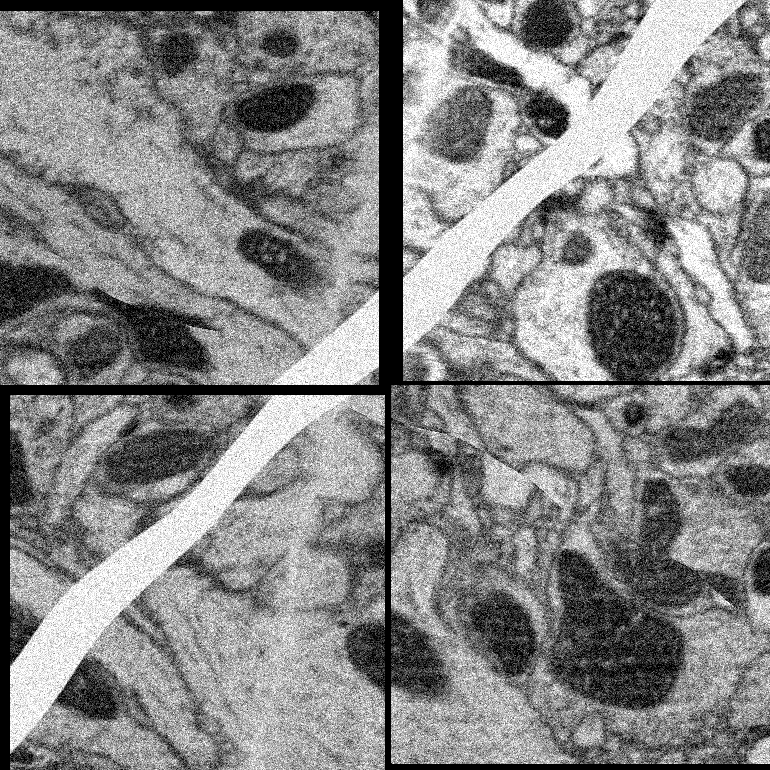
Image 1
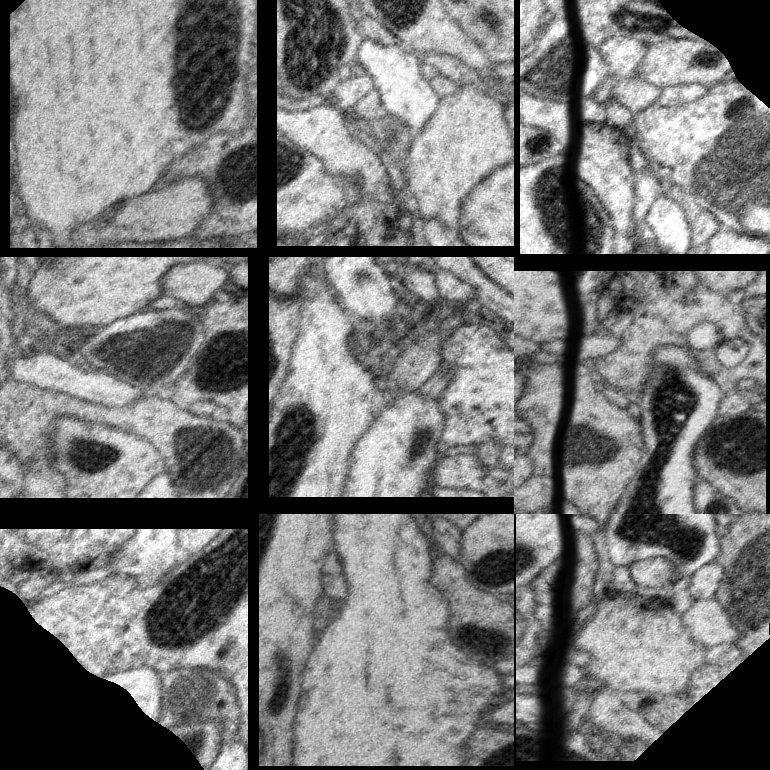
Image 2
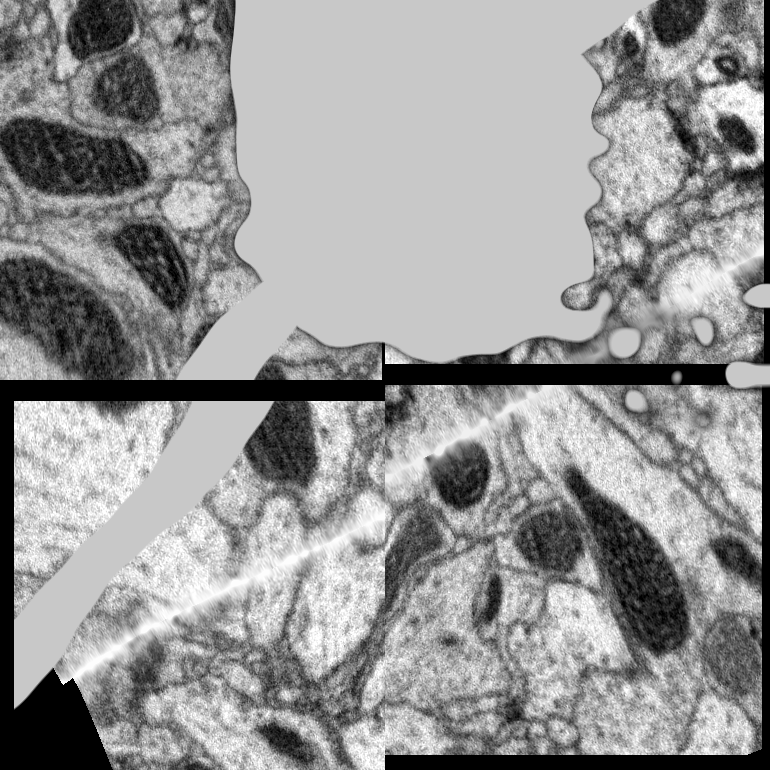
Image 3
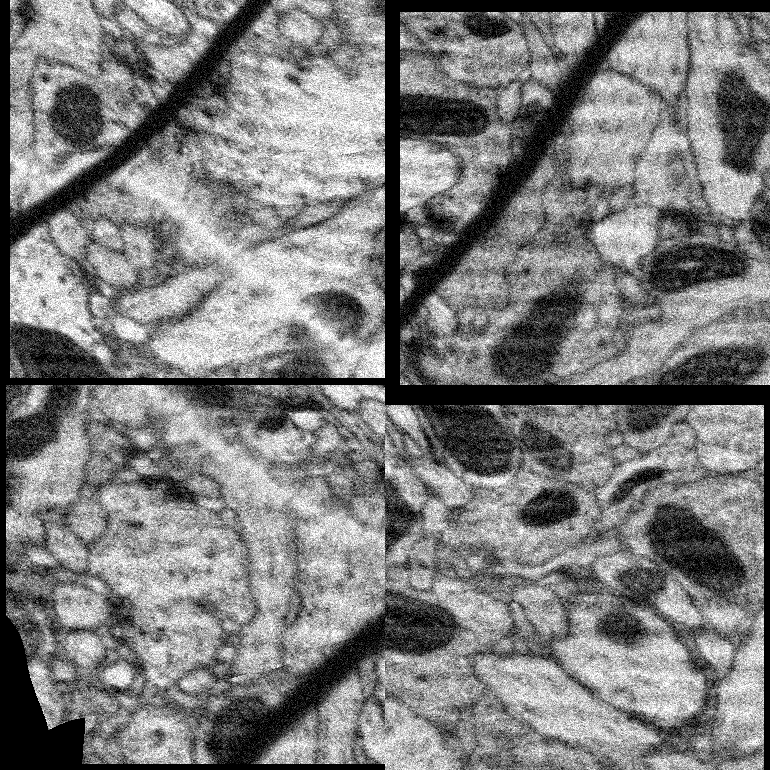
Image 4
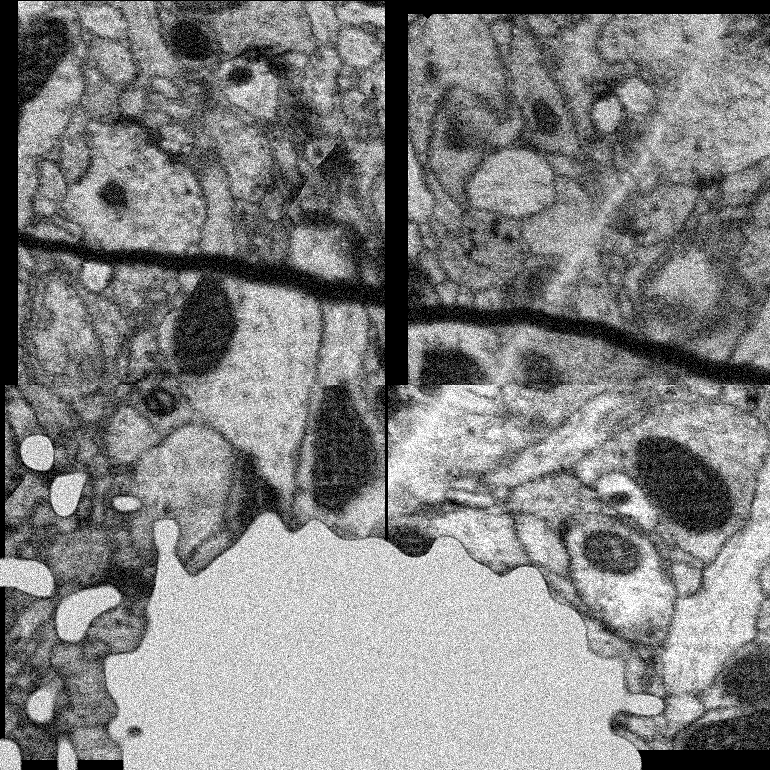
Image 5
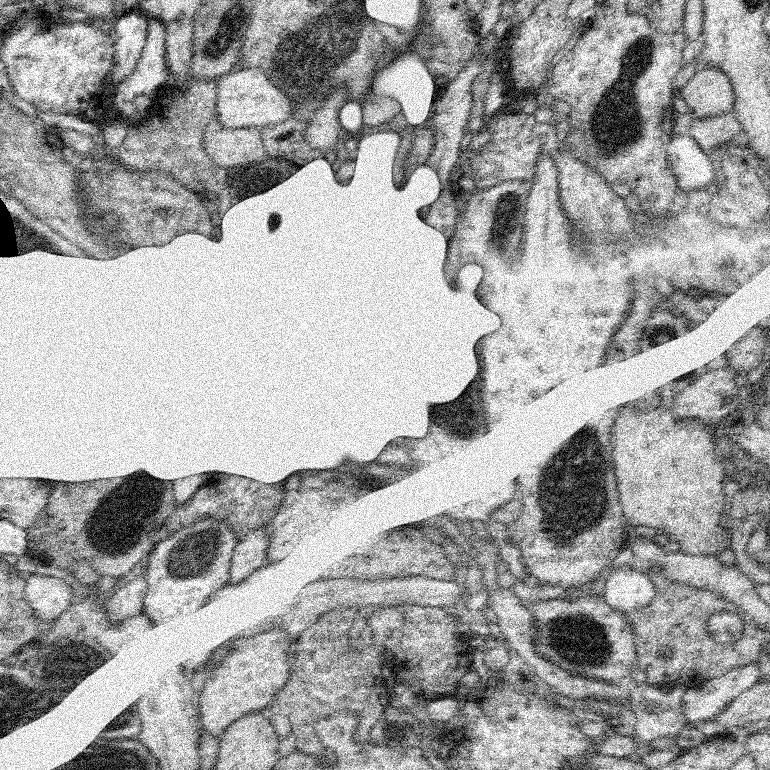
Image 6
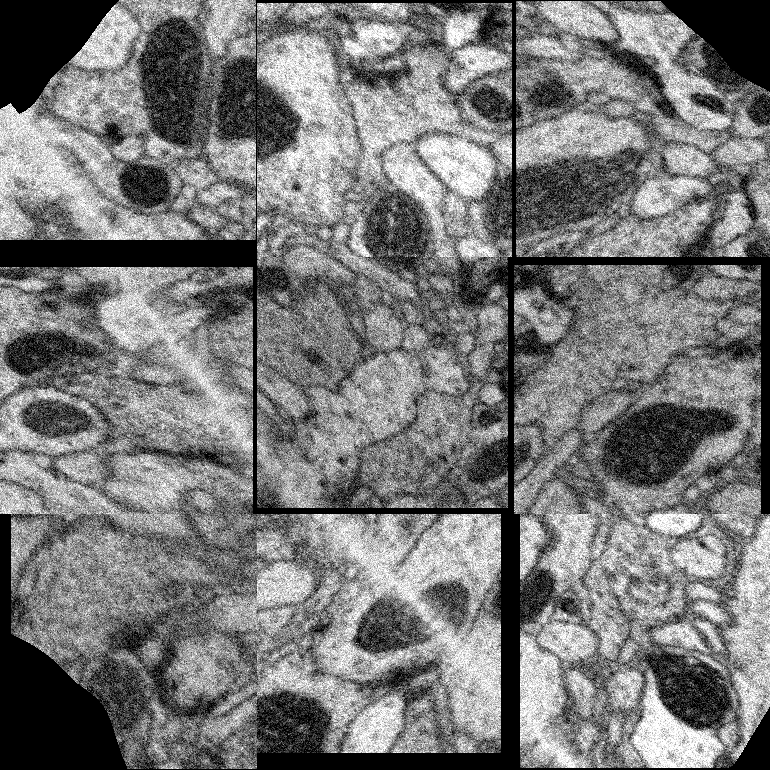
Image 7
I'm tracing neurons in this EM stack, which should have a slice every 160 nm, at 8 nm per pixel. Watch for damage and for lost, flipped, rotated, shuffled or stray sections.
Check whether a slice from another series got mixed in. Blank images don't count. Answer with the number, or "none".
none

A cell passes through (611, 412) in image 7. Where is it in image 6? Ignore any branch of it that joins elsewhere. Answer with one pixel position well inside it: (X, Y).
(551, 308)

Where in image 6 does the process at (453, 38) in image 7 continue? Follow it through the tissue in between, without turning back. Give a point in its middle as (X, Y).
(151, 73)

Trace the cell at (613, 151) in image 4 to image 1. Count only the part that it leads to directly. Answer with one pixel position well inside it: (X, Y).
(521, 426)

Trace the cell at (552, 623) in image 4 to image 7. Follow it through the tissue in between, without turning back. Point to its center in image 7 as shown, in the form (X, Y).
(86, 467)

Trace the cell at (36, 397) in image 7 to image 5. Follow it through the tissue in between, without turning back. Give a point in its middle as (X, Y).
(620, 576)

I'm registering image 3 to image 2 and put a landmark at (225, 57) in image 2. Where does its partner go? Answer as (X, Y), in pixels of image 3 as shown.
(113, 322)

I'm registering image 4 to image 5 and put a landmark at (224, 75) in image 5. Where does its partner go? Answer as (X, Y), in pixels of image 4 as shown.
(255, 424)

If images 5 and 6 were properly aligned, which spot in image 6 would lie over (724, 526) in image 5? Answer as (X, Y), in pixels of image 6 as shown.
(97, 545)

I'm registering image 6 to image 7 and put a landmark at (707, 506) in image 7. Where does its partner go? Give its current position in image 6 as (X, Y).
(690, 126)

